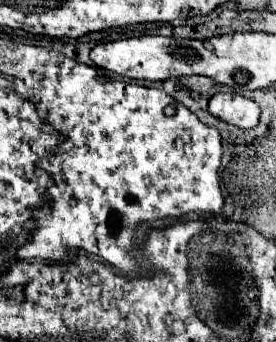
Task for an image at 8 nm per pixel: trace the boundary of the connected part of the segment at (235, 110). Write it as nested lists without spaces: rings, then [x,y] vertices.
[[[215,94],[209,100],[209,112],[237,128],[255,128],[259,124],[259,104],[241,94]]]

